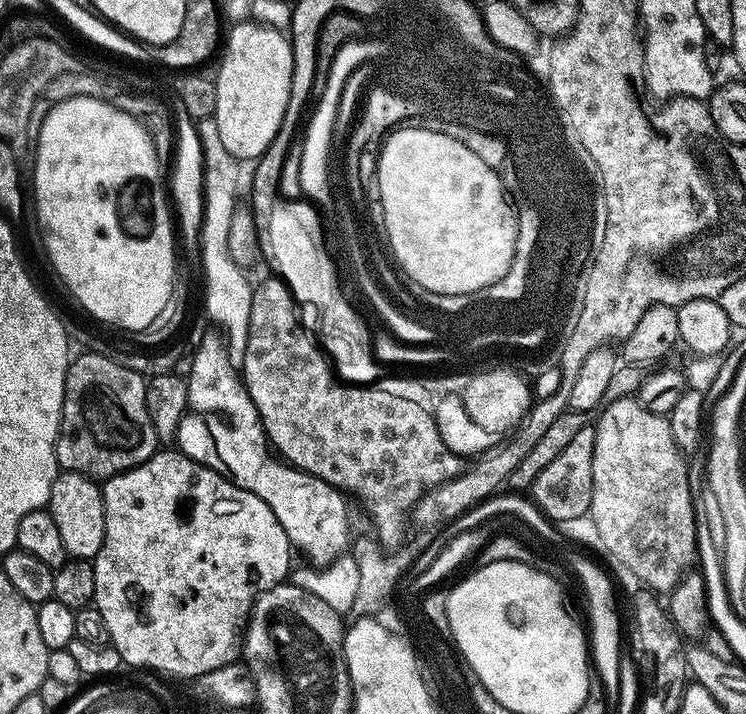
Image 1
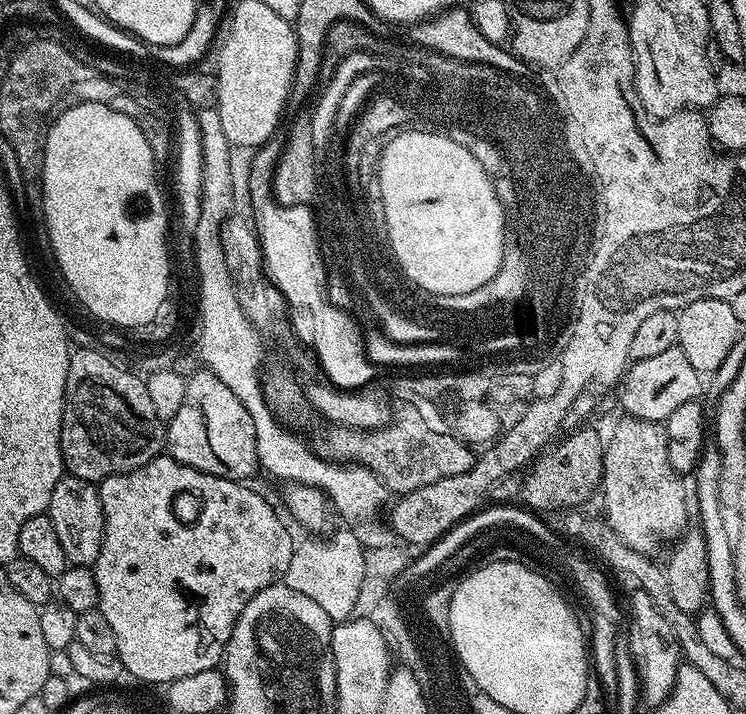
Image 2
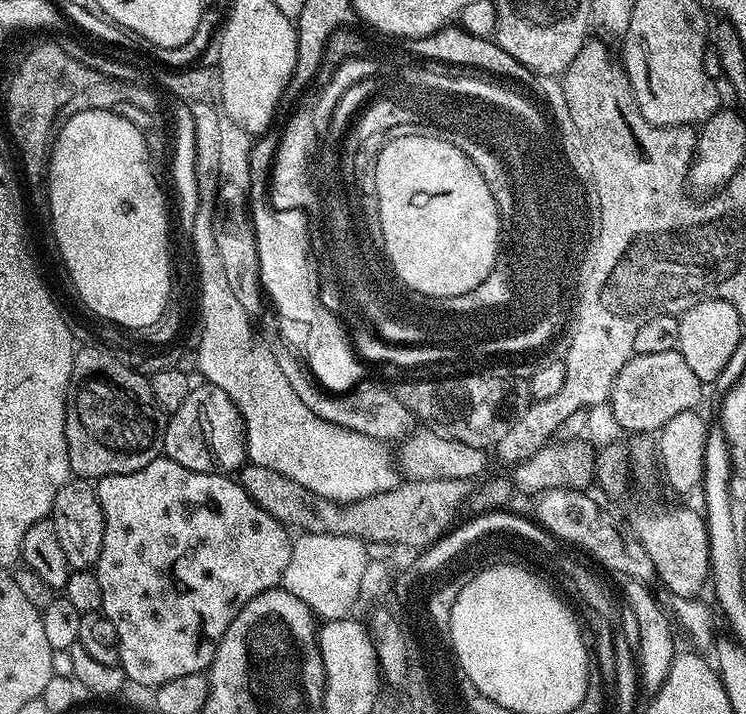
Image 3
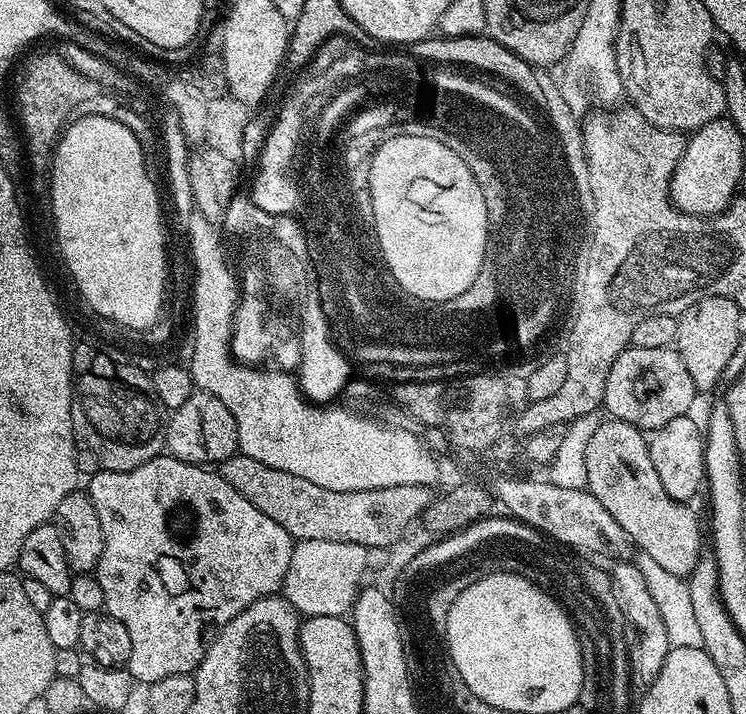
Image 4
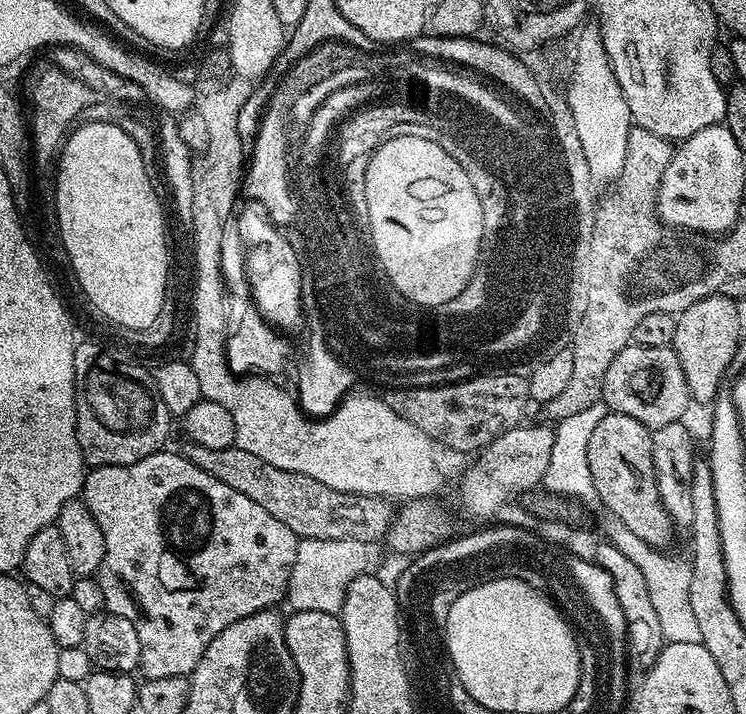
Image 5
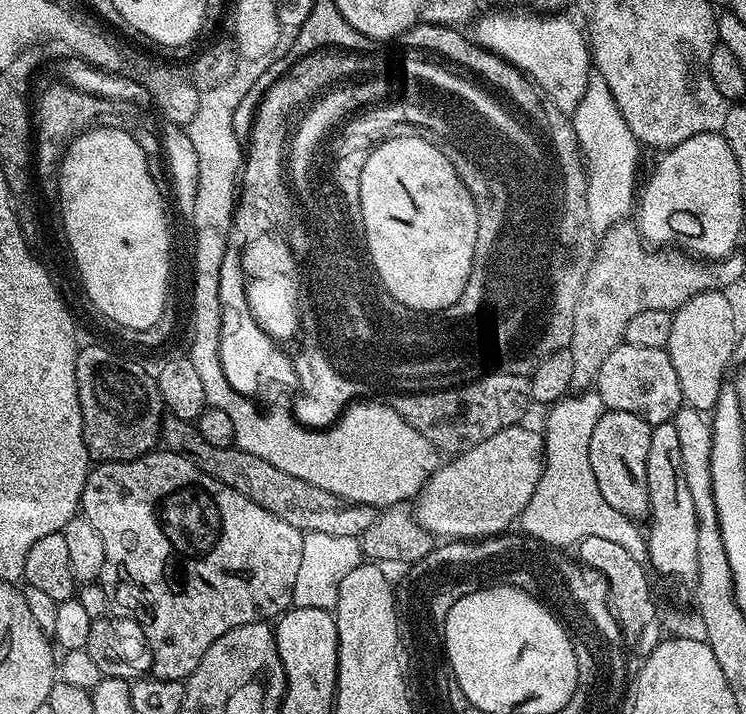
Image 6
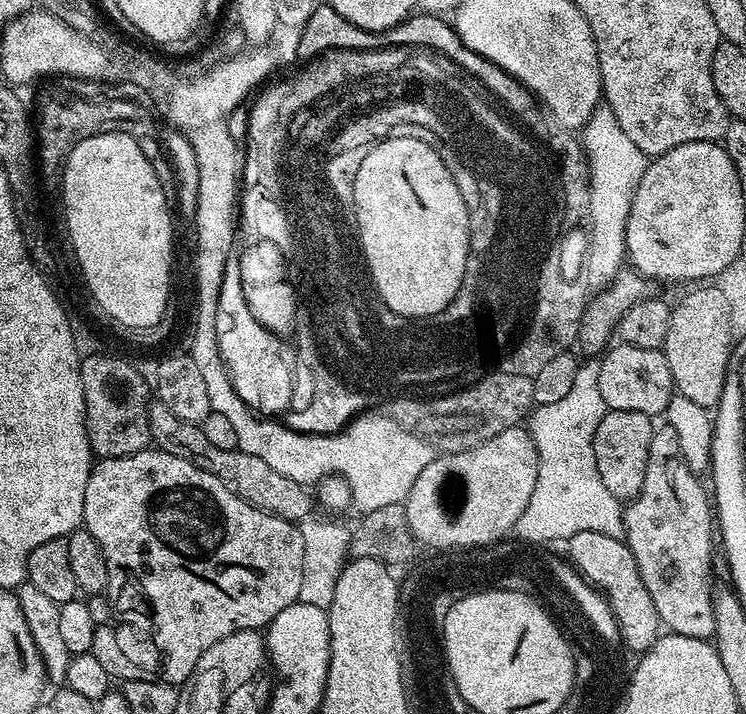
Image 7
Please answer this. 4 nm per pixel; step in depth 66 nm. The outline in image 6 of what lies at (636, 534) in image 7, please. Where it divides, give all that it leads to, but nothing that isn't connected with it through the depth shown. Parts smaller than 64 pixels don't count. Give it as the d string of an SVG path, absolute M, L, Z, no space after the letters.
M672 422L655 425L650 438L650 454L648 455L648 507L650 519L646 524L648 541L647 563L657 568L664 576L673 576L680 584L695 585L698 574L698 518L695 517L693 499L690 498L689 487L683 474L682 455L679 450L678 433Z

